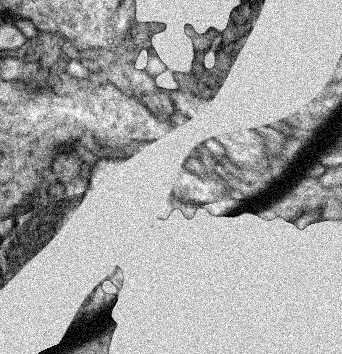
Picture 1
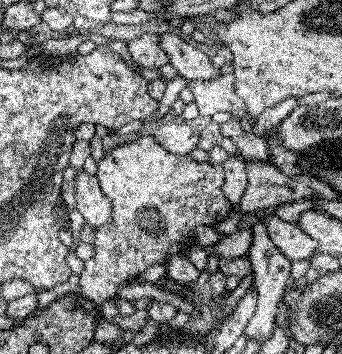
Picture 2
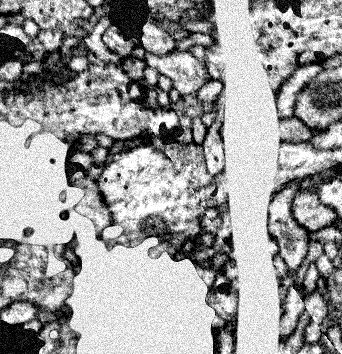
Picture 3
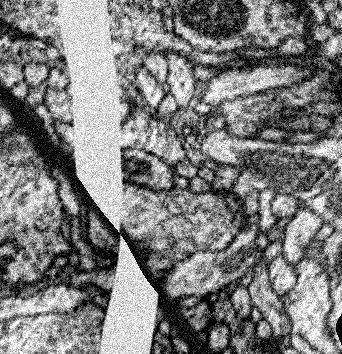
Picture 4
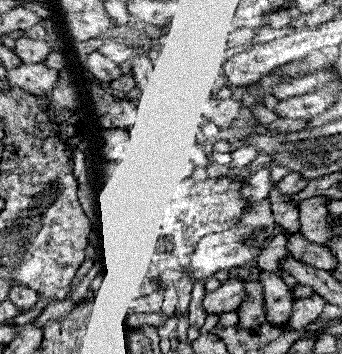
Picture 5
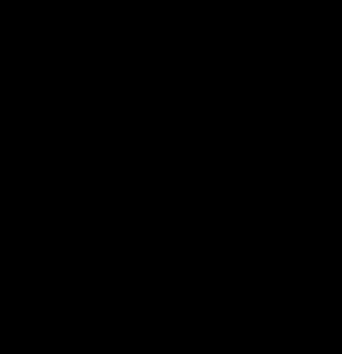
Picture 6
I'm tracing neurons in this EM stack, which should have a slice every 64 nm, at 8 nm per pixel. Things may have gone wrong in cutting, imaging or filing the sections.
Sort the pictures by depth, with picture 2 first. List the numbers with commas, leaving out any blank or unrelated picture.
2, 3, 1, 5, 4

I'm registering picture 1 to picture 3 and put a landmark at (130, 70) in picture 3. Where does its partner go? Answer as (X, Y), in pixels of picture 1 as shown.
(156, 111)

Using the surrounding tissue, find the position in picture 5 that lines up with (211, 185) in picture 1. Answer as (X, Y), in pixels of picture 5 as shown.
(196, 163)

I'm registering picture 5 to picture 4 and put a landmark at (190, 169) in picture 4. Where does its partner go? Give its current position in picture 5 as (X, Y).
(206, 156)

